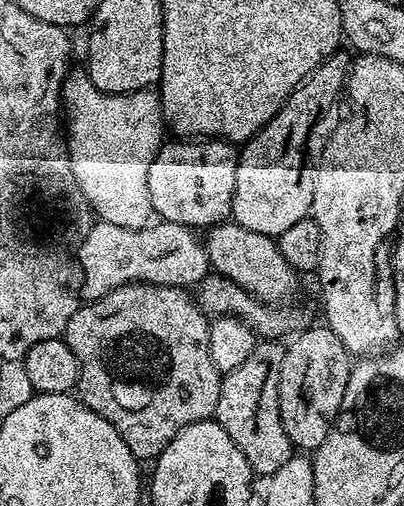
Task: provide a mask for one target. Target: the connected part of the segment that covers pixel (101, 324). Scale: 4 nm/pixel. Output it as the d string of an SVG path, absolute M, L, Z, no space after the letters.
M145 282L120 286L117 290L111 290L109 294L103 294L101 298L85 301L76 309L74 316L70 316L70 324L66 324L62 337L64 343L70 348L70 352L74 352L74 356L78 356L80 365L80 378L76 381L78 397L87 410L92 410L98 416L102 416L102 420L106 420L120 433L122 440L126 440L126 448L130 448L130 452L137 460L145 460L144 458L155 460L166 448L166 444L170 444L170 440L174 440L174 436L178 436L178 432L182 428L195 422L207 422L215 415L222 375L214 364L214 360L210 360L209 325L209 315L196 305L195 297L187 289L179 286L155 286Z

